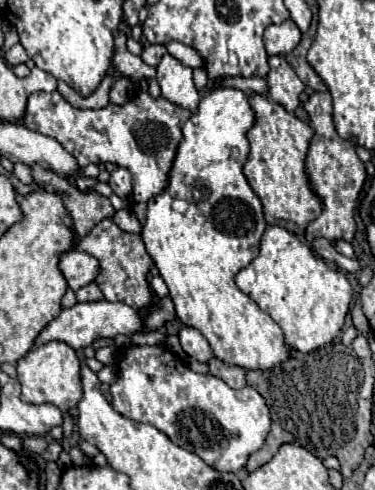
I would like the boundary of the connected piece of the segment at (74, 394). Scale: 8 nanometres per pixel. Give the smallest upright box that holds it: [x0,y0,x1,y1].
[17,342,83,437]

